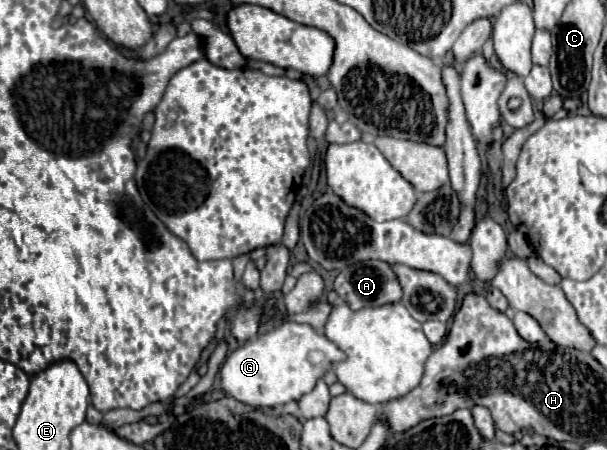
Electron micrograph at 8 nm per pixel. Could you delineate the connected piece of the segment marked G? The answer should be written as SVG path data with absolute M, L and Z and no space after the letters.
M284 321L228 355L220 371L222 389L226 395L252 407L282 407L288 401L298 401L304 393L310 393L316 381L338 361L344 361L344 351L328 341L328 337L306 323Z

